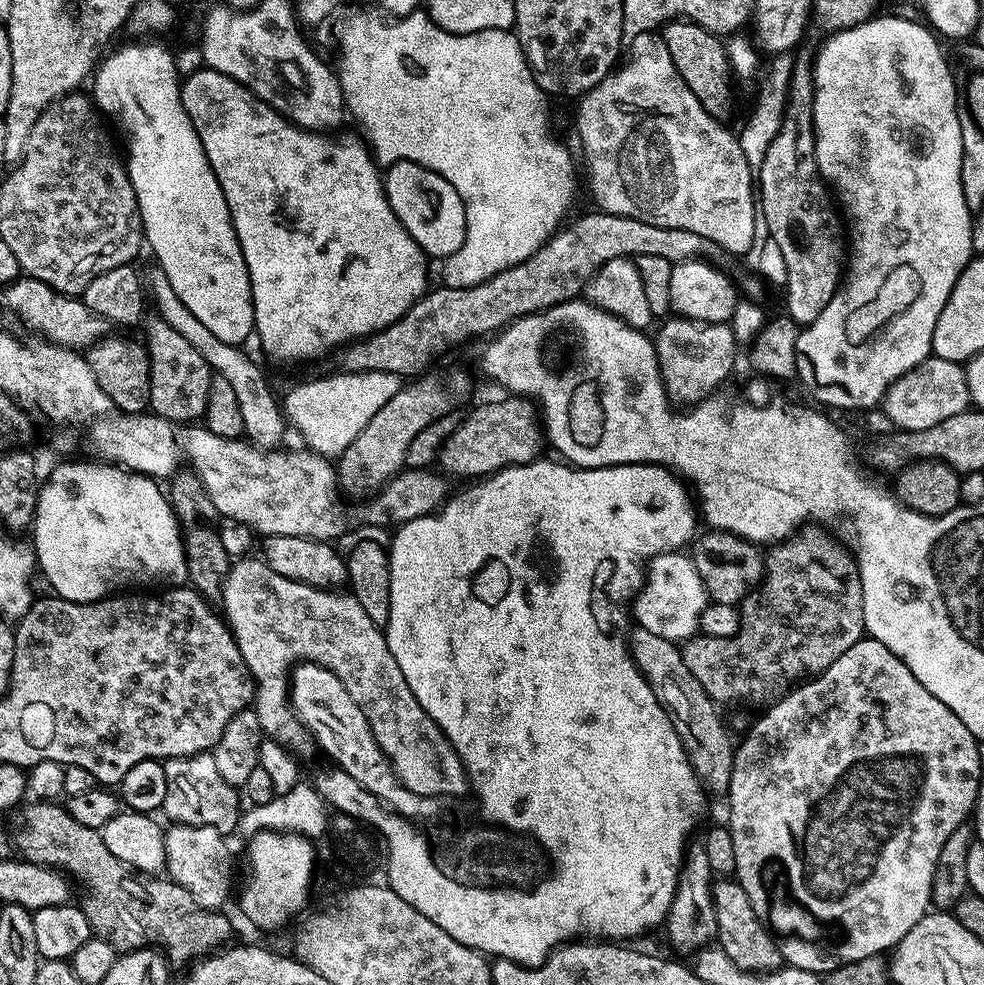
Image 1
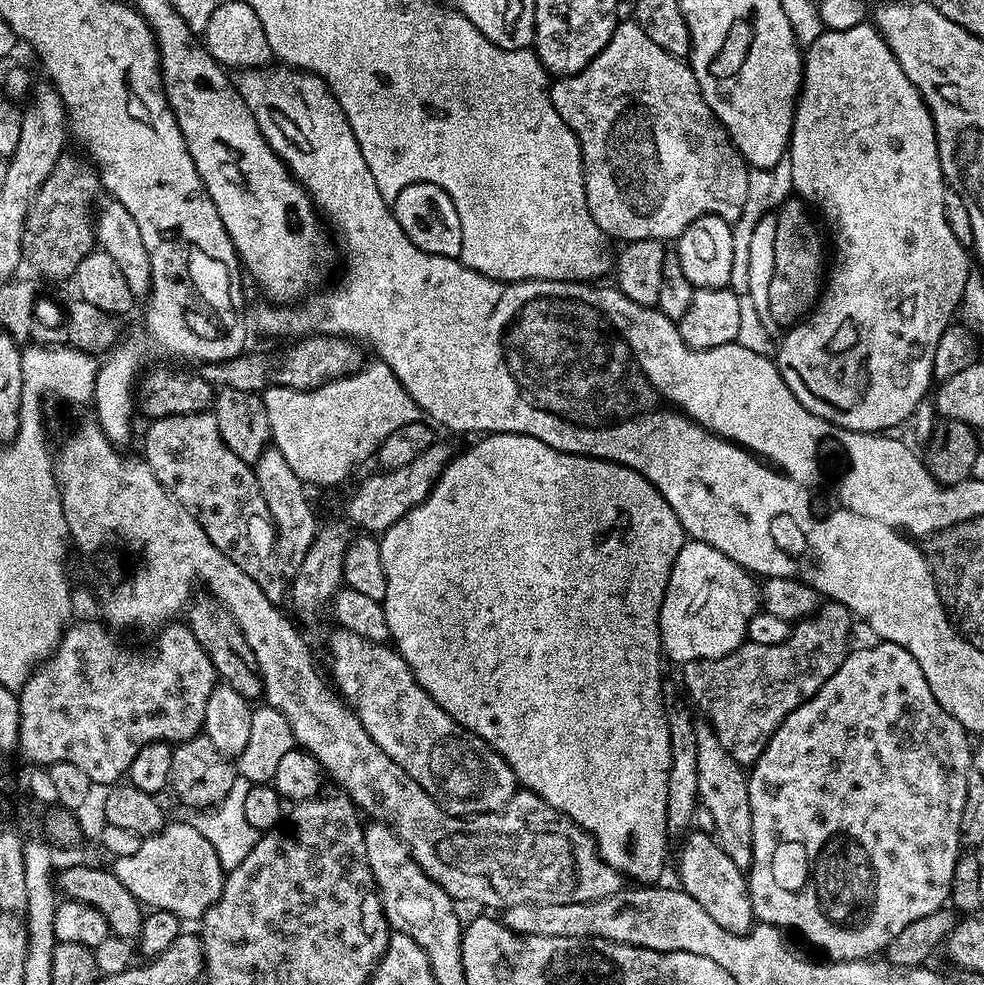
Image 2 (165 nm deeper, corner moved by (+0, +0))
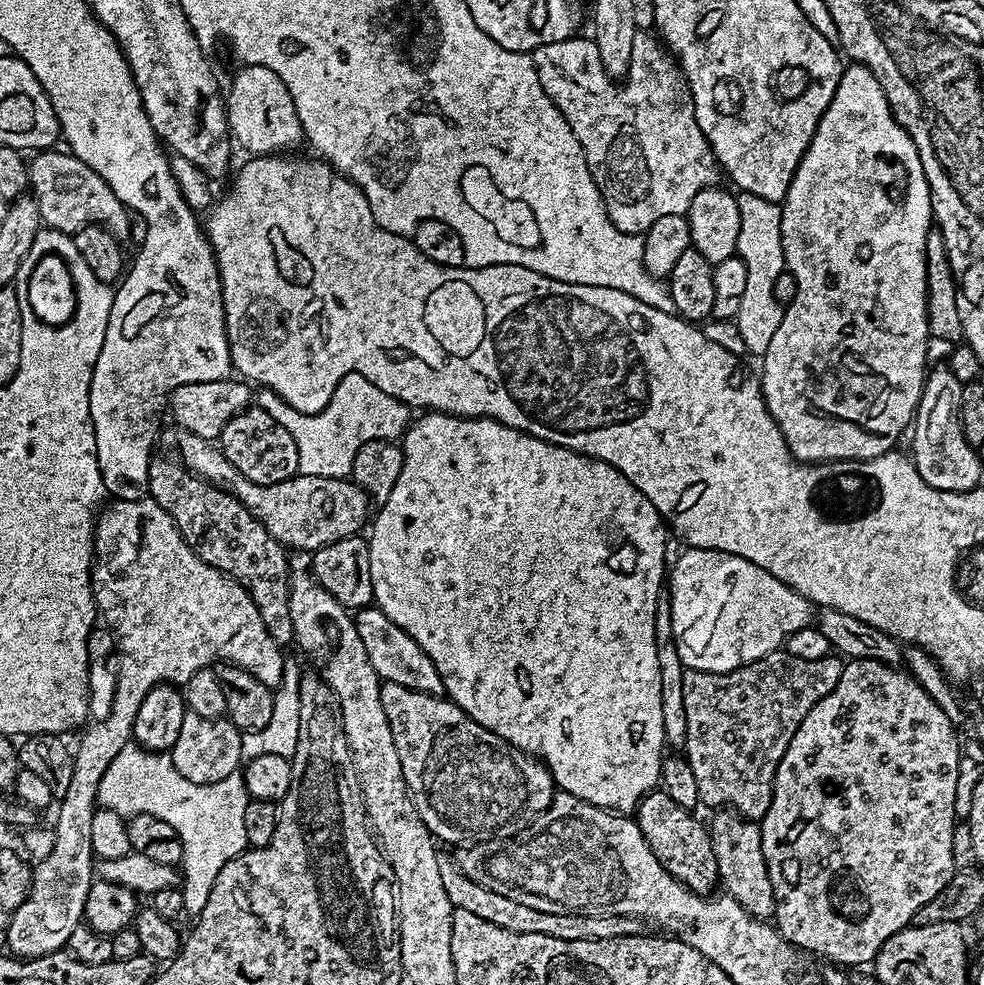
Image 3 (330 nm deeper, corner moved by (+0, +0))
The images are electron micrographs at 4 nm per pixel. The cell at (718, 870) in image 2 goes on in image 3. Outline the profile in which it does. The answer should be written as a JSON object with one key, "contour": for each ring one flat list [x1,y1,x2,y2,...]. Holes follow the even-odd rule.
{"contour":[[663,790,649,792,634,809,636,825,642,830,650,850,654,850,654,858,658,858,666,871,691,892,706,896,715,893,720,884,718,858,714,858,712,834,705,821,703,824,692,815,689,809,678,806,678,802,674,802,674,798,670,798]]}

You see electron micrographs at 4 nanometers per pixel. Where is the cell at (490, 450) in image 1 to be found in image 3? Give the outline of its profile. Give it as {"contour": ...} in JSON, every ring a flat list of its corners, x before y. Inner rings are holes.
{"contour":[[177,431,176,448,178,459,185,468,194,476,201,476,206,482,210,482,216,488,221,488,224,492,229,492,234,498,238,498,238,502,242,502,242,506,246,506,246,510,250,510,250,514,254,514,254,518,258,518,258,522,262,522,262,526,266,526,266,530,271,534,279,544,284,545,285,549,301,548,305,554,317,552,322,546,330,546,330,542,338,542,342,538,350,538,357,535,361,531,360,527,367,525,370,520,370,512,368,516,368,504,370,505,370,497,367,492,361,490,357,484,352,483,348,478,322,478,321,476,301,476,299,474,291,476,286,482,274,482,273,484,255,484,250,482,250,478,246,478,224,457,223,452,213,441,206,438,198,438,198,434]]}

